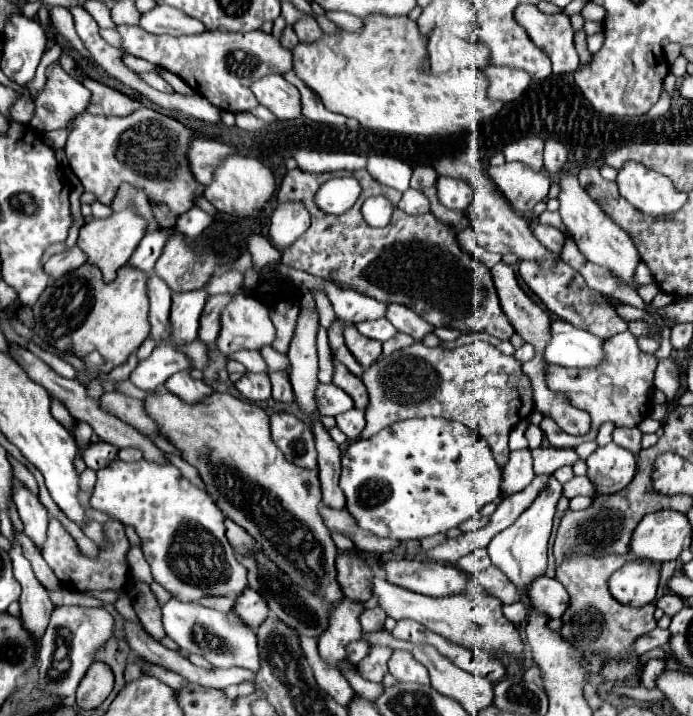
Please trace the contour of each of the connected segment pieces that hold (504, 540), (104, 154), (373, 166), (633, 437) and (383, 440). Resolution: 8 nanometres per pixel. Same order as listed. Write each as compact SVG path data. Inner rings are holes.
M551 478L549 488L545 488L537 500L517 518L517 522L509 528L505 528L503 532L495 534L493 540L487 546L487 552L491 556L493 566L497 566L501 572L507 574L507 578L519 588L523 602L529 606L527 594L525 594L525 584L531 582L537 574L543 574L547 568L547 542L551 536L551 528L553 528L553 518L557 512L557 502L561 498L561 490L563 486Z
M139 108L125 118L93 116L83 112L71 120L67 130L69 136L65 154L69 166L81 180L83 190L95 194L95 198L103 204L111 202L121 182L143 188L147 196L153 196L153 200L165 200L165 204L173 208L175 216L187 212L193 206L195 194L203 194L203 186L199 186L193 176L189 176L185 160L181 160L181 152L185 152L185 144L191 140L191 128L183 126L171 116L163 116L151 108Z
M373 153L367 157L365 170L369 172L369 176L373 180L377 180L385 186L391 186L399 192L405 192L409 188L411 174L413 174L413 170L405 162L391 158L391 156Z
M615 428L613 440L615 440L615 444L631 450L633 454L637 454L641 450L641 432L639 432L639 428Z
M413 418L401 420L381 430L369 440L355 440L343 454L341 490L347 498L347 510L355 518L357 526L373 532L375 536L393 540L419 540L449 528L479 514L479 510L497 500L501 468L495 464L489 444L483 436L445 418Z

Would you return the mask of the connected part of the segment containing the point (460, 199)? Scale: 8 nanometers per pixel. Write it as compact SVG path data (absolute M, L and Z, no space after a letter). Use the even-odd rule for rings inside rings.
M439 176L437 196L445 208L463 210L463 212L467 210L467 206L473 200L471 186L465 180L457 180L457 178L449 178L449 176Z

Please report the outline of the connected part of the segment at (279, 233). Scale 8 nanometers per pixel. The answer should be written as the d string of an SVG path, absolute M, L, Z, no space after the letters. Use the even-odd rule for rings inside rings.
M297 202L279 204L271 216L269 240L275 248L285 250L307 228L309 228L309 212L305 212L303 204L297 204Z

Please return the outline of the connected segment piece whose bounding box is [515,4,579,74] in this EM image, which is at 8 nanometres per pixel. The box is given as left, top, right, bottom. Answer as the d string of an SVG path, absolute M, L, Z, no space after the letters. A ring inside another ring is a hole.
M523 4L515 12L515 20L525 26L533 44L549 56L555 74L567 74L577 70L579 56L573 46L571 22L565 14L549 16L539 12L537 6Z

